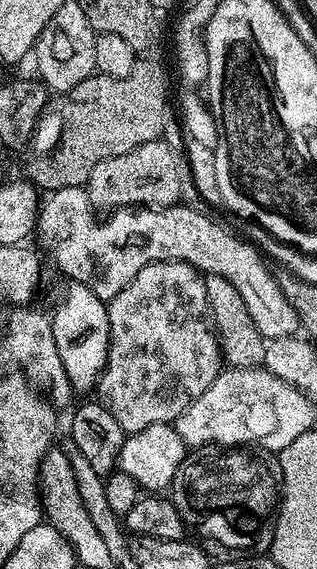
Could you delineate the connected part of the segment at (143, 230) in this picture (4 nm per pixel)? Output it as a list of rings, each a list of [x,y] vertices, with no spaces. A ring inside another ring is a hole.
[[[83,187],[60,188],[47,198],[38,215],[41,246],[56,259],[69,281],[85,284],[98,299],[113,300],[138,274],[138,266],[145,268],[156,260],[183,260],[199,268],[201,273],[221,275],[231,282],[242,294],[265,340],[286,338],[301,331],[298,314],[294,306],[290,306],[286,294],[282,294],[277,273],[268,269],[269,261],[256,245],[224,229],[215,219],[185,206],[167,210],[144,206],[139,210],[130,207],[113,211],[105,224],[99,224],[94,205],[88,201]]]

